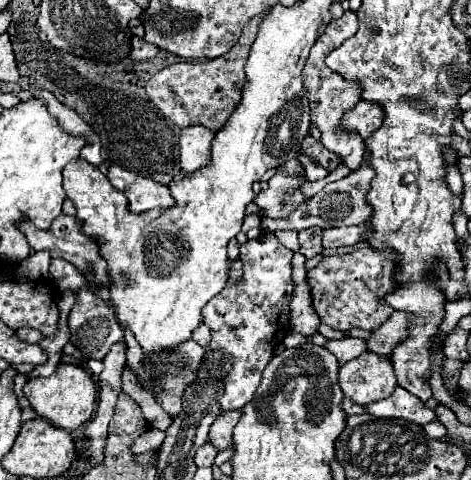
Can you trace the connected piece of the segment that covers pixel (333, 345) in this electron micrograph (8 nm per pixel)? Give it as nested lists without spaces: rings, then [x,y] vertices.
[[[345,337],[345,339],[339,339],[339,341],[327,341],[325,345],[337,359],[339,363],[347,363],[359,355],[363,355],[367,351],[367,341],[363,339],[357,339],[357,337]]]

